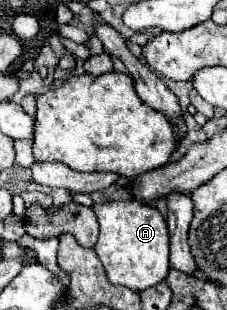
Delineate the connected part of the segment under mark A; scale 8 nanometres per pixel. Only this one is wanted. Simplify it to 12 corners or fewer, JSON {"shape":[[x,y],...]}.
{"shape":[[138,200],[92,206],[112,284],[142,292],[168,270],[168,226]]}

